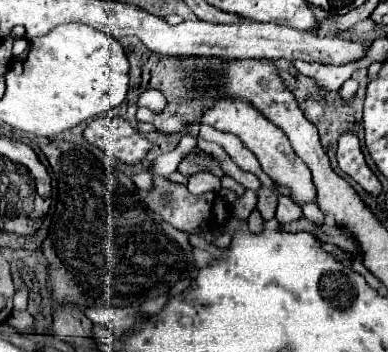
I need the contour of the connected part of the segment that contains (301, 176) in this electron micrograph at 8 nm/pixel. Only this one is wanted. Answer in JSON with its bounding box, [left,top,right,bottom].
[201,98,317,204]

